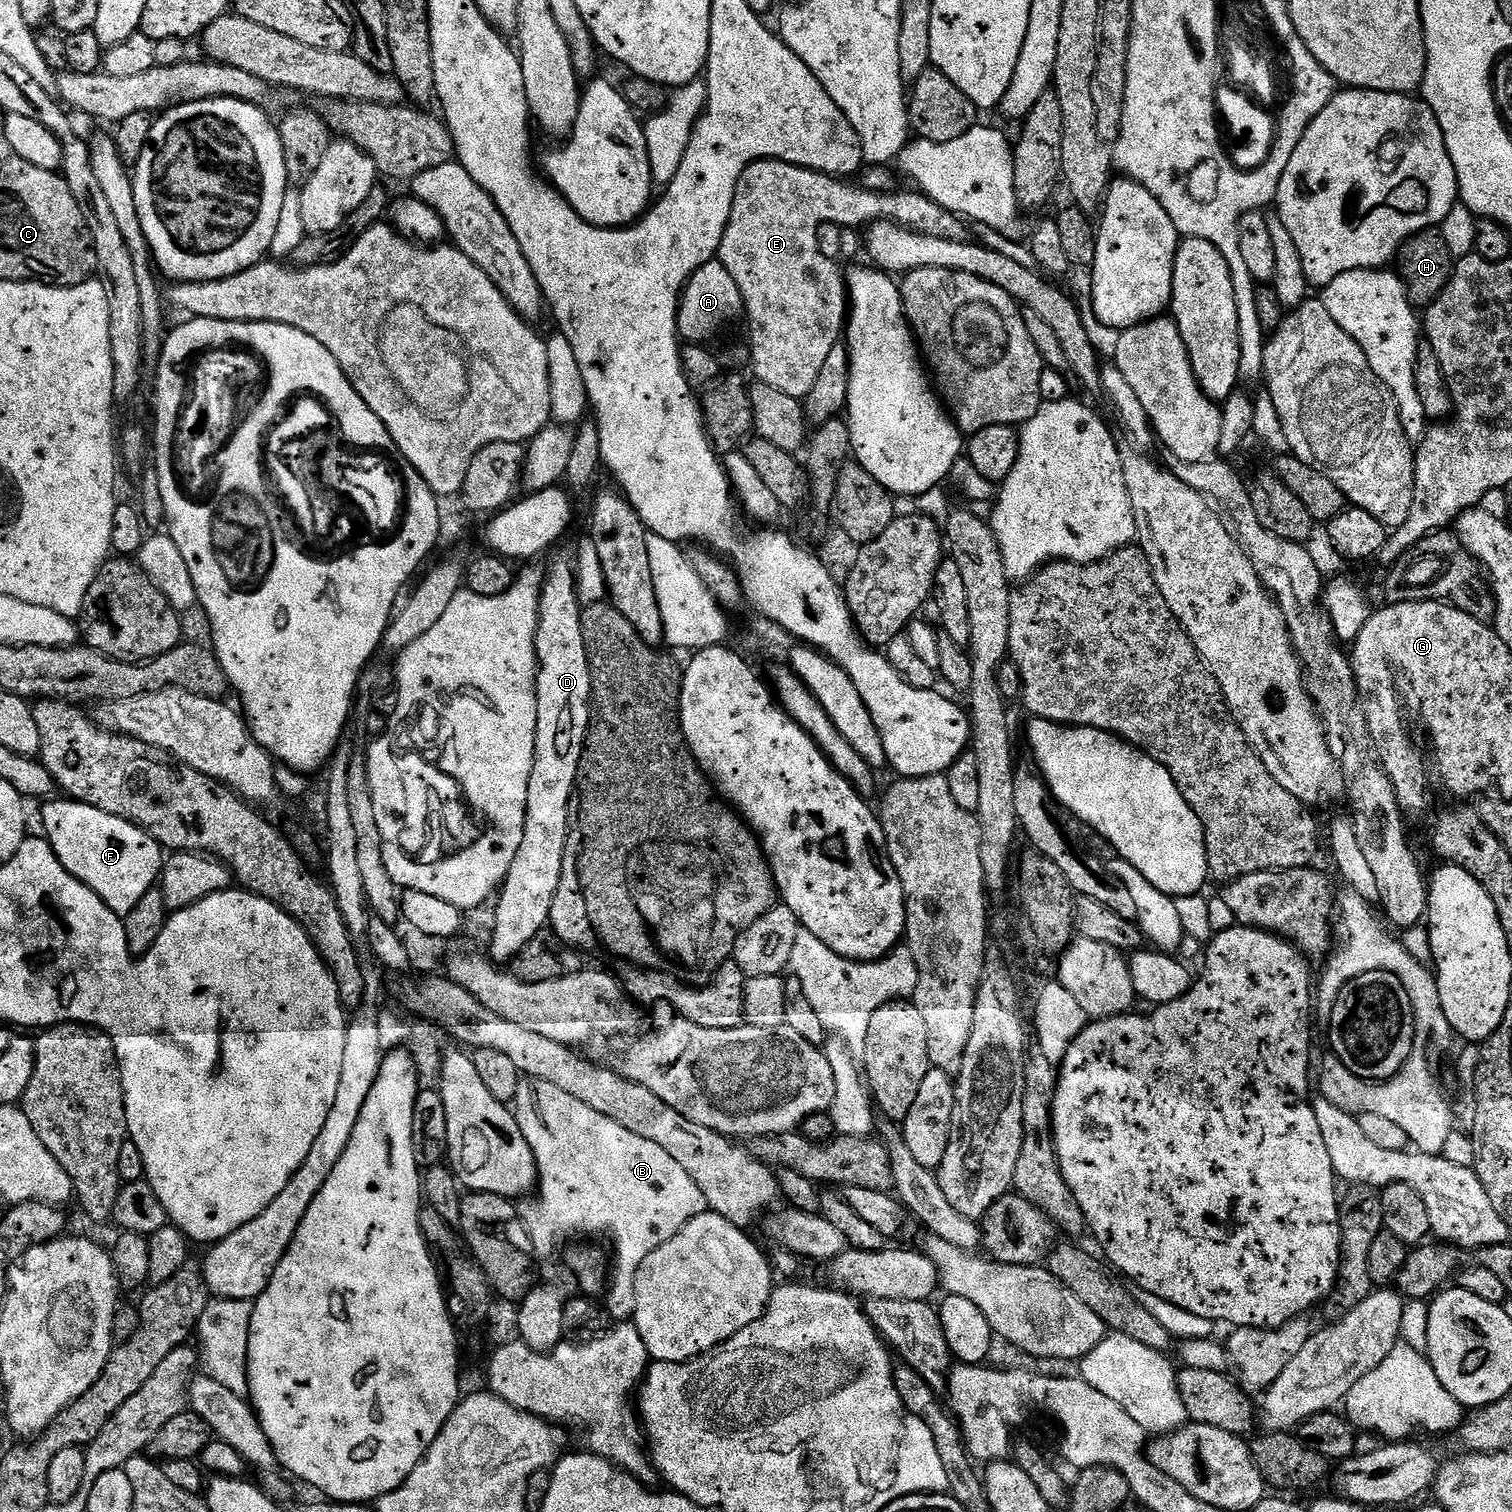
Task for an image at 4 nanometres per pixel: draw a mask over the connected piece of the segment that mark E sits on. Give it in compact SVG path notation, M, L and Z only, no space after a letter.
M755 160L753 164L749 164L747 168L739 173L736 189L734 190L734 202L730 210L730 222L726 226L726 234L722 234L718 259L730 272L731 277L734 278L734 282L737 283L741 291L741 298L744 300L744 312L746 313L746 319L748 318L748 336L752 339L752 344L750 343L750 368L756 371L754 376L757 381L772 386L777 390L782 390L791 398L803 401L804 397L810 394L810 390L814 390L814 382L818 379L818 374L821 372L823 364L826 363L830 350L834 350L834 346L841 343L842 333L846 328L846 317L850 311L850 301L846 291L846 276L842 268L840 272L839 267L841 265L837 261L826 258L819 250L818 228L820 224L836 223L841 226L861 224L861 226L864 226L878 214L881 220L893 220L895 224L901 224L903 228L921 232L930 238L946 238L950 242L969 242L970 228L964 217L956 216L950 210L938 206L938 202L934 202L919 190L911 191L901 192L901 190L896 190L891 194L868 192L867 189L857 186L855 183L852 185L852 182L845 182L843 179L828 176L824 172L812 172L809 168L799 168L793 164L787 164L785 160Z

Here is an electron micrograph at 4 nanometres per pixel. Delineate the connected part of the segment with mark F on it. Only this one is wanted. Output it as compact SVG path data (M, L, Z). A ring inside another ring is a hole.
M52 798L40 812L43 835L54 850L58 862L66 866L78 882L90 886L107 908L118 917L126 917L148 891L157 887L160 869L166 859L165 849L138 826L106 814L89 804L71 798Z

